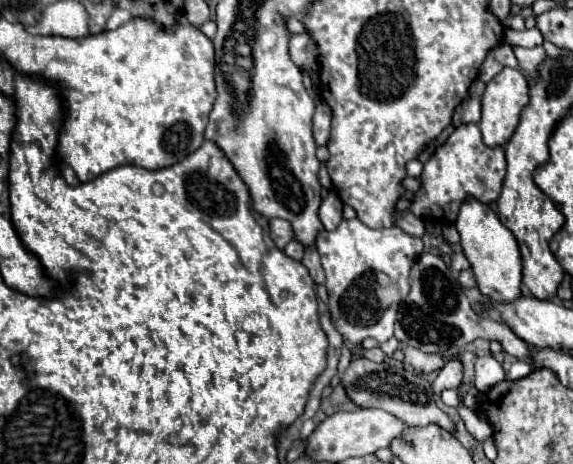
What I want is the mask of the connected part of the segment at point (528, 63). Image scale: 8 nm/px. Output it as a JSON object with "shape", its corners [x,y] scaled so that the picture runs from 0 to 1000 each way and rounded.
{"shape":[[[894,99],[897,103],[897,121],[904,125],[908,142],[914,155],[928,155],[928,147],[935,147],[935,138],[942,138],[942,129],[949,129],[953,112],[946,99],[935,103],[908,103],[908,99]]]}

